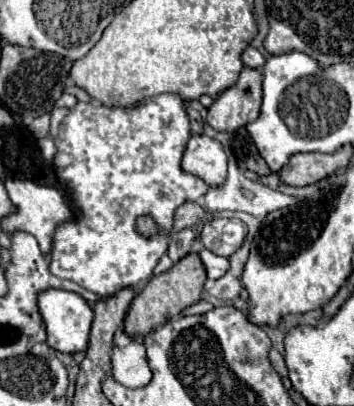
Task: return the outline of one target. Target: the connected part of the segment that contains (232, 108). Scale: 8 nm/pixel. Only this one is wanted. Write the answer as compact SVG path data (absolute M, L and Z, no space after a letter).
M243 67L235 85L223 89L207 109L207 125L215 131L235 131L251 123L261 107L261 81L259 69Z

